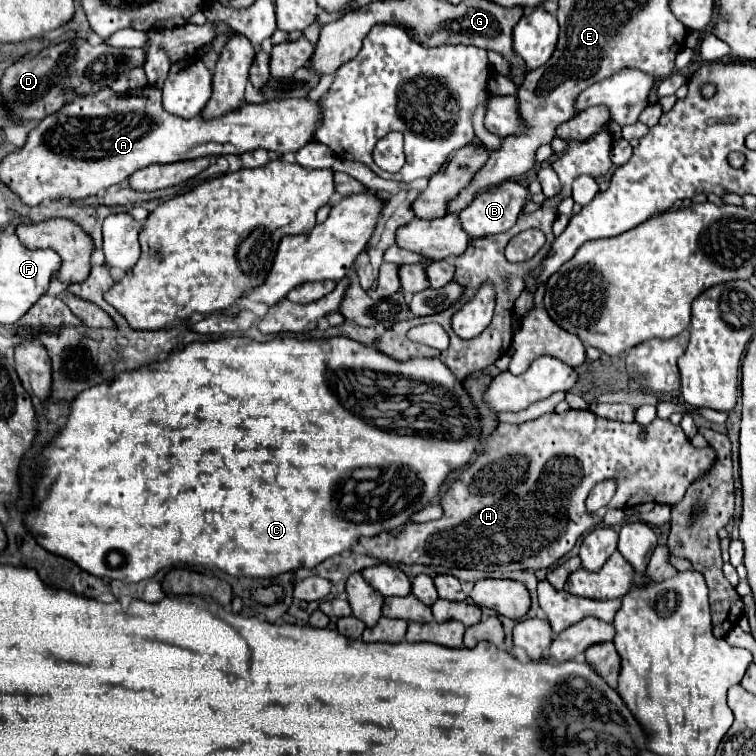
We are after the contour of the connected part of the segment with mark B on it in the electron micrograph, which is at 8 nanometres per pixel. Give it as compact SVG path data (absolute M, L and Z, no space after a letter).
M505 181L475 197L475 201L459 213L463 229L469 237L487 237L509 231L527 201L527 189L515 181Z

